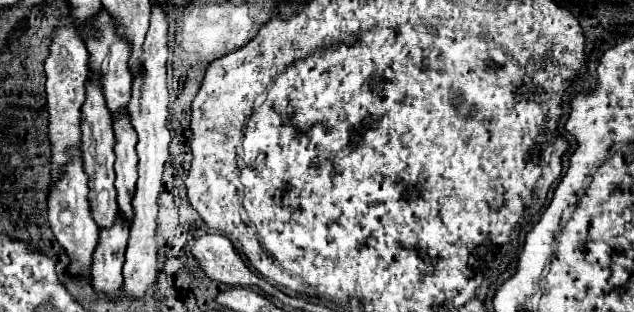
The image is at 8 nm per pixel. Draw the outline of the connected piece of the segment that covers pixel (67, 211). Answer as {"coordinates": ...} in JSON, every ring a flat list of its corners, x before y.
{"coordinates":[[70,146,68,150,68,162,62,166,60,180,50,190,48,198,48,222,50,228,58,240,58,244,68,252,72,258,70,272,74,276,84,276,92,264,94,246,98,244,98,224,92,218,90,200,88,200,88,174,84,172,84,160,82,150,78,146]]}

